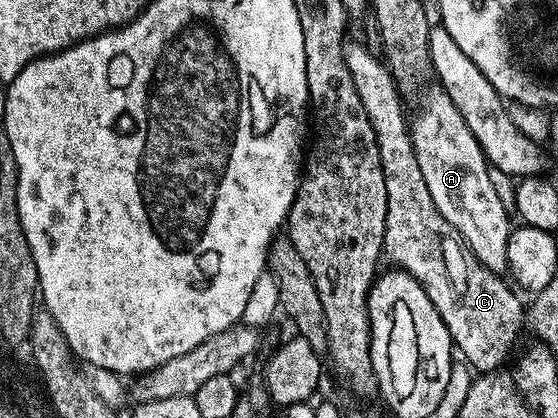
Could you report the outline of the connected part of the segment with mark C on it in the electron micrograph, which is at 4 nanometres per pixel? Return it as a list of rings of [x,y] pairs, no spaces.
[[[351,40],[344,43],[343,57],[345,58],[346,68],[349,70],[351,77],[354,80],[354,85],[357,86],[357,92],[361,97],[361,102],[365,106],[365,114],[369,118],[370,125],[373,126],[374,136],[377,138],[377,148],[379,150],[379,157],[381,158],[381,170],[385,174],[385,198],[386,198],[386,218],[385,218],[385,234],[383,235],[383,253],[384,259],[389,260],[394,267],[407,272],[410,276],[415,276],[421,284],[422,288],[429,295],[429,300],[433,304],[433,308],[437,310],[437,314],[441,315],[441,320],[449,330],[452,345],[456,351],[461,352],[460,356],[476,373],[490,374],[498,371],[504,364],[502,364],[513,348],[513,342],[517,338],[522,328],[526,325],[526,309],[525,304],[522,304],[520,298],[507,286],[508,281],[498,273],[489,270],[483,263],[473,254],[468,243],[465,242],[461,236],[461,232],[457,230],[449,222],[445,222],[445,218],[437,210],[437,206],[433,202],[433,198],[429,198],[429,186],[425,186],[425,178],[421,175],[421,166],[417,166],[417,154],[415,147],[411,141],[411,130],[407,117],[403,112],[403,104],[401,102],[402,91],[400,90],[388,66],[384,61],[379,61],[361,44],[351,42]]]

